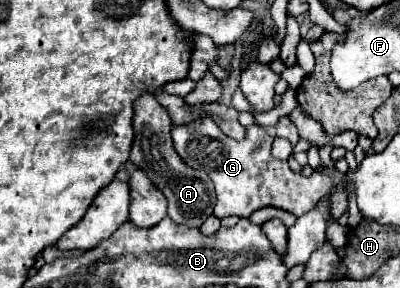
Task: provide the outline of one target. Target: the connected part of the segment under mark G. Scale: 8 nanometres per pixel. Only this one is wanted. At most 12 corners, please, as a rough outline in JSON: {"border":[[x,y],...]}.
{"border":[[210,116],[172,128],[216,188],[218,218],[276,206],[302,216],[332,178],[270,154],[258,124],[230,140]]}

